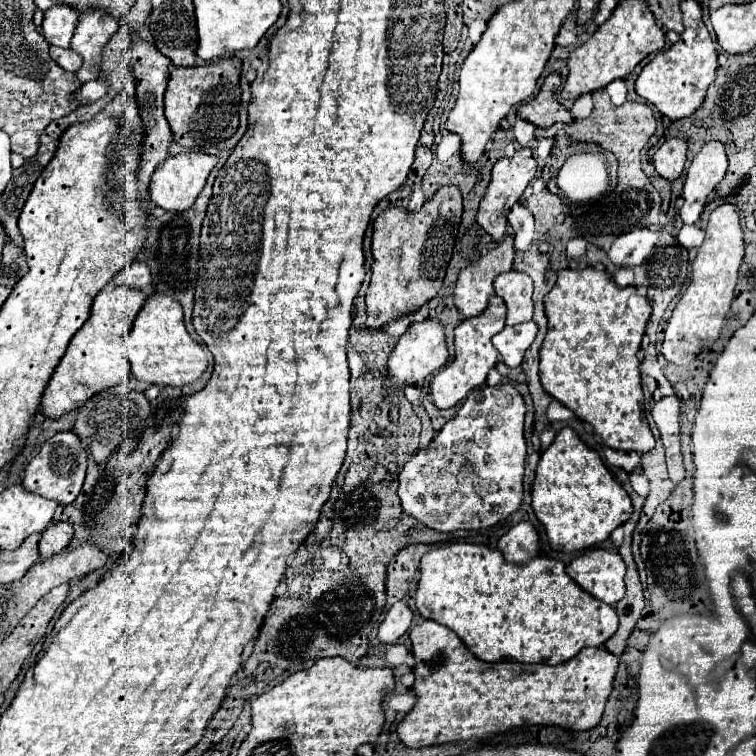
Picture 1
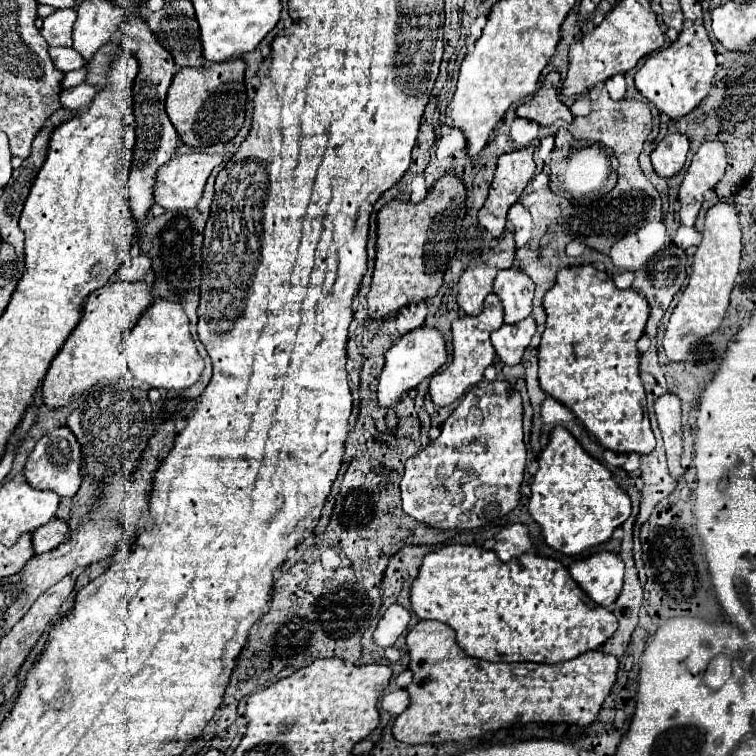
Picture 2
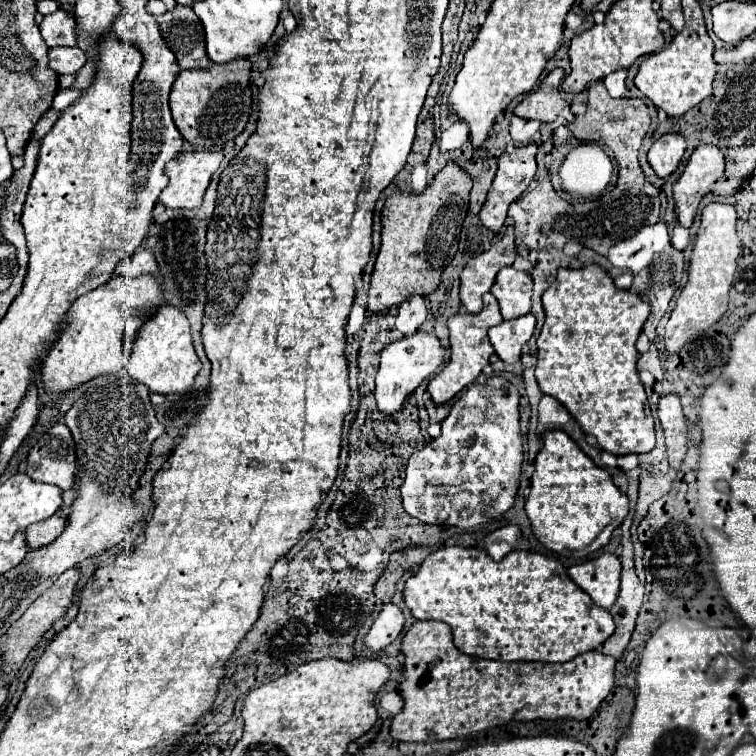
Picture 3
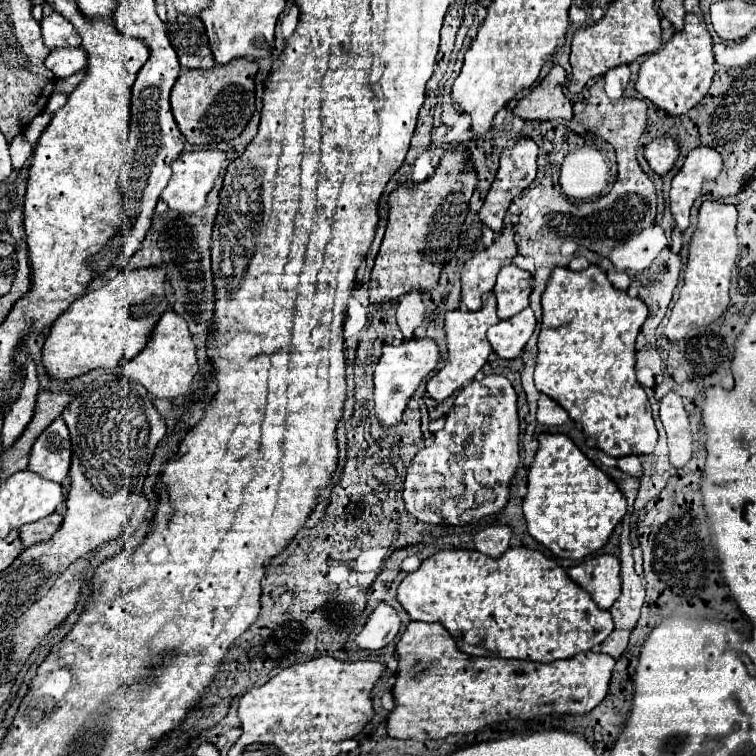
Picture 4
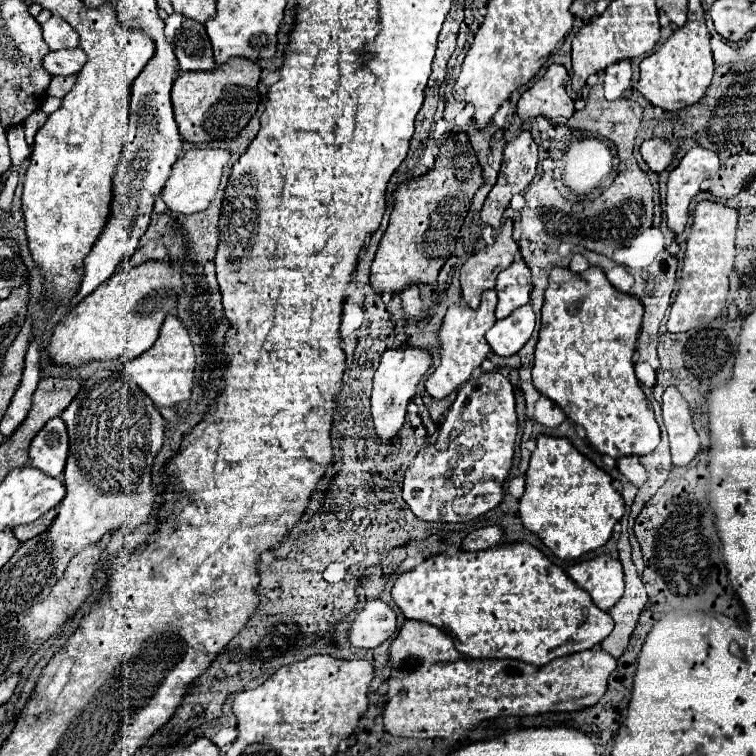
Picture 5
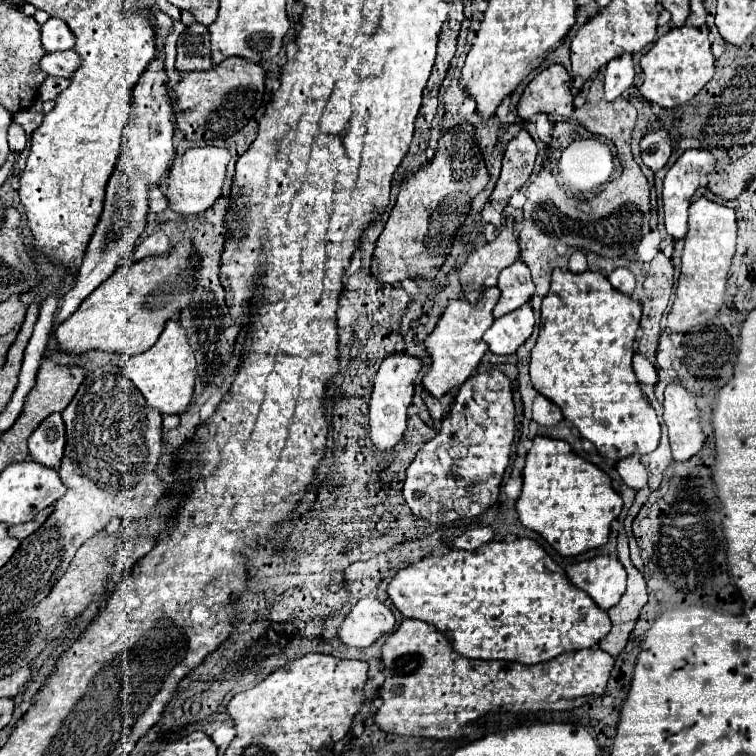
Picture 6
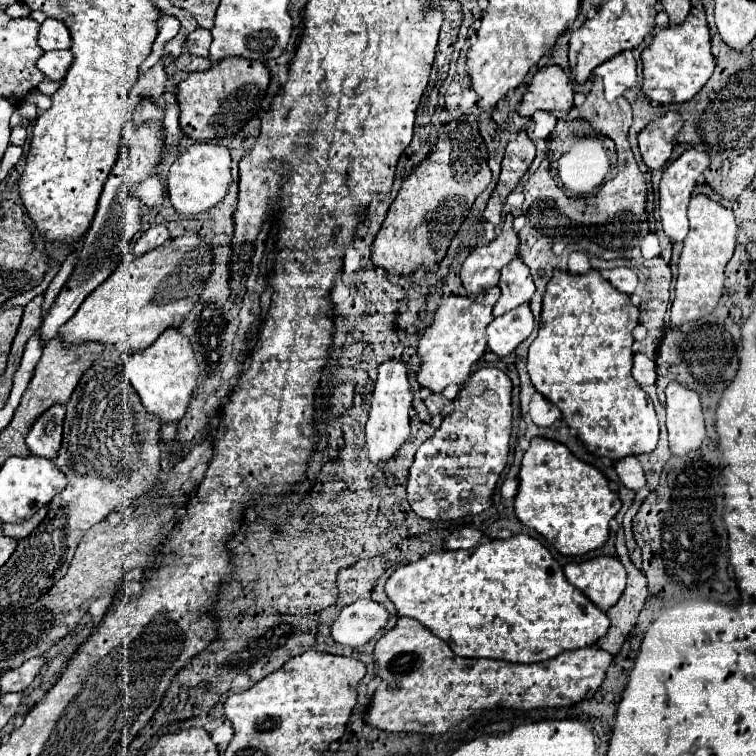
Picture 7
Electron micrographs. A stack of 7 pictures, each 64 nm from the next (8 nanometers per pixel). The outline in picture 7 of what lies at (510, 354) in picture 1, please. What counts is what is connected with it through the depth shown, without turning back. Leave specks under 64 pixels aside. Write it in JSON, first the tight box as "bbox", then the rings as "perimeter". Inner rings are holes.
{"bbox":[488,304,534,356],"perimeter":[[[528,304],[518,306],[516,310],[510,310],[504,316],[494,318],[488,328],[488,348],[498,354],[506,356],[516,350],[520,342],[524,342],[534,328],[534,316]]]}

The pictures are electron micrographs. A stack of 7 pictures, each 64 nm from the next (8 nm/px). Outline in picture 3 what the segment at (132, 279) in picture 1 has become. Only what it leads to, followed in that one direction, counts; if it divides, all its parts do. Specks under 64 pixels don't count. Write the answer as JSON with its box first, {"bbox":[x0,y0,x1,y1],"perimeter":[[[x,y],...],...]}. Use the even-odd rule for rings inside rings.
{"bbox":[116,248,158,278],"perimeter":[[[138,248],[132,256],[124,258],[118,268],[116,274],[122,274],[126,278],[136,278],[140,274],[156,274],[158,266],[154,262],[154,254],[150,254],[150,250],[146,248]]]}

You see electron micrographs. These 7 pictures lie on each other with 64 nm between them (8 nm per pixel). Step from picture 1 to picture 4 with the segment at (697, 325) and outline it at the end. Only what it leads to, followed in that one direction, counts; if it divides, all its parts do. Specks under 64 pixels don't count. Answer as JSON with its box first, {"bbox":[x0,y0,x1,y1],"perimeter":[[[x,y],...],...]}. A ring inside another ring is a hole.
{"bbox":[666,202,738,342],"perimeter":[[[704,202],[698,214],[698,228],[690,240],[684,286],[680,290],[678,302],[670,310],[670,318],[666,324],[666,338],[670,342],[684,340],[692,328],[708,326],[724,314],[730,302],[728,288],[730,288],[732,270],[736,266],[736,256],[738,256],[736,208],[732,204]]]}

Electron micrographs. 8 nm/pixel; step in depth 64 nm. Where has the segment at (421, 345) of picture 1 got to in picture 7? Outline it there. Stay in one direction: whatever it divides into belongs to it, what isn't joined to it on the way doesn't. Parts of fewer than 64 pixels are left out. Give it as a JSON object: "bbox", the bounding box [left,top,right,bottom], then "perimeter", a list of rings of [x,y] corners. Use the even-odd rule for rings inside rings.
{"bbox":[366,358,412,464],"perimeter":[[[392,358],[380,364],[370,404],[370,416],[366,424],[368,458],[372,462],[376,464],[386,462],[406,442],[410,434],[410,408],[412,408],[412,390],[408,384],[408,364],[400,358]]]}

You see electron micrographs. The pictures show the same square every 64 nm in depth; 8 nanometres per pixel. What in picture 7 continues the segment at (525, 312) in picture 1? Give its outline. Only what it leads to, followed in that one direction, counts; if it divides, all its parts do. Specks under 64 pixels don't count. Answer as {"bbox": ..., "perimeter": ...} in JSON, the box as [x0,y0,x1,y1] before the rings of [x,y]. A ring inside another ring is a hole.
{"bbox":[494,258,536,316],"perimeter":[[[514,258],[508,266],[502,268],[498,286],[500,286],[502,294],[494,306],[494,316],[502,316],[502,314],[518,308],[520,304],[530,302],[532,294],[536,292],[530,270],[520,258]]]}

